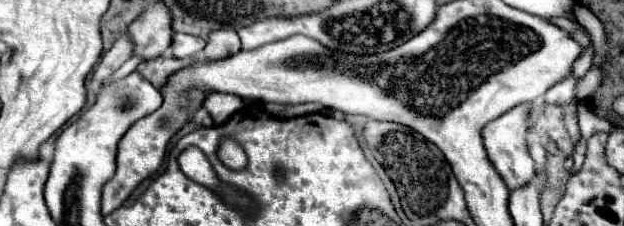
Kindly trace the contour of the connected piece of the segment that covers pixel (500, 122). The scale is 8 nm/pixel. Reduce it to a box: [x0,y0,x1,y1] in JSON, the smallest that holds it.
[482,105,536,189]

